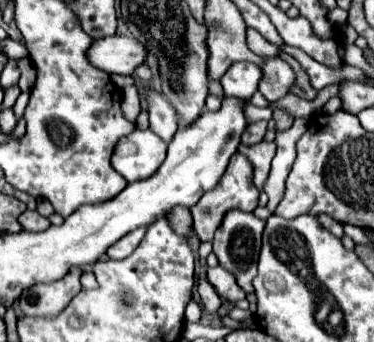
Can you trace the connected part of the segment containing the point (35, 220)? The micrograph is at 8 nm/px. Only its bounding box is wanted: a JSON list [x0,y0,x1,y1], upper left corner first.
[18,210,50,232]

